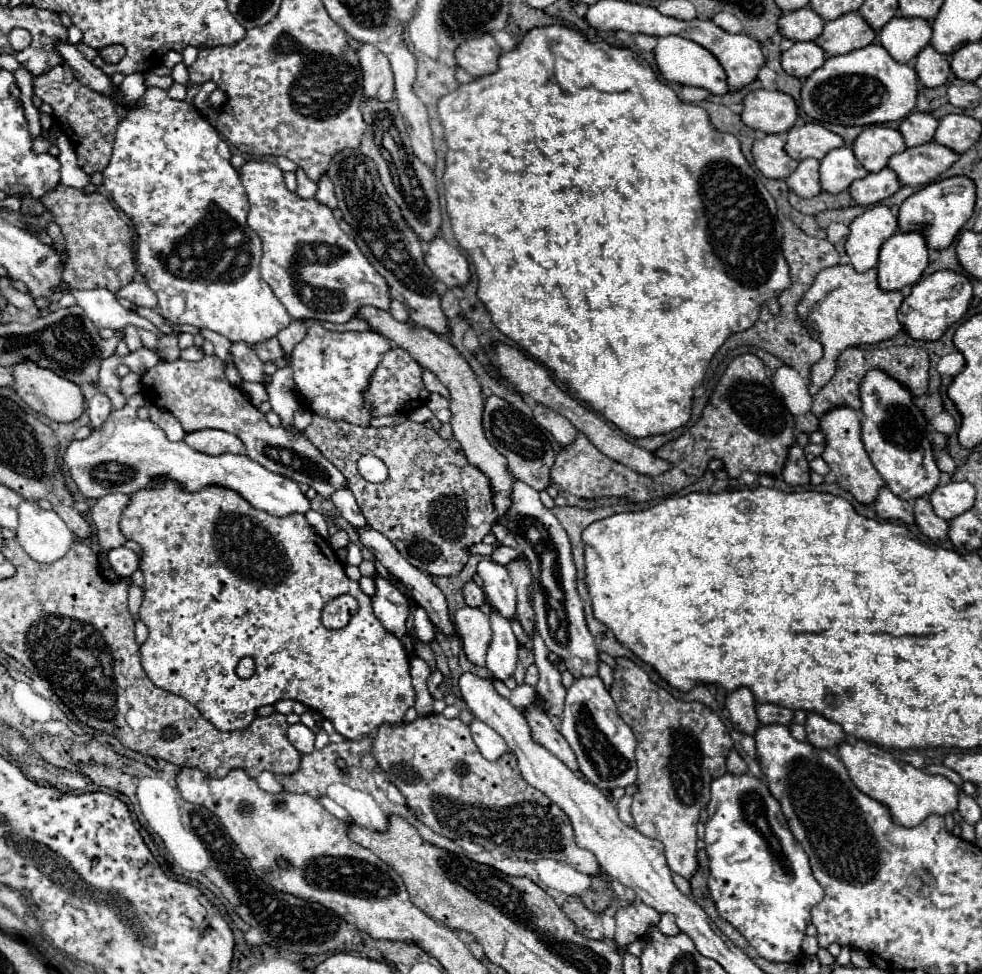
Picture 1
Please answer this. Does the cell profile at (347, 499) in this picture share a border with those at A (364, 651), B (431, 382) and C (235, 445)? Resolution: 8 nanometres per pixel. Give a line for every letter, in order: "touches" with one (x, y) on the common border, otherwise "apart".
A: apart
B: apart
C: apart

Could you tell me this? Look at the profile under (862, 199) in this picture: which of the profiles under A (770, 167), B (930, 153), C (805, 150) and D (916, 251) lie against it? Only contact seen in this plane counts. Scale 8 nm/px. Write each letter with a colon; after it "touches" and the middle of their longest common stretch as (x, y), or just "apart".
A: apart
B: touches (895, 174)
C: apart
D: apart

